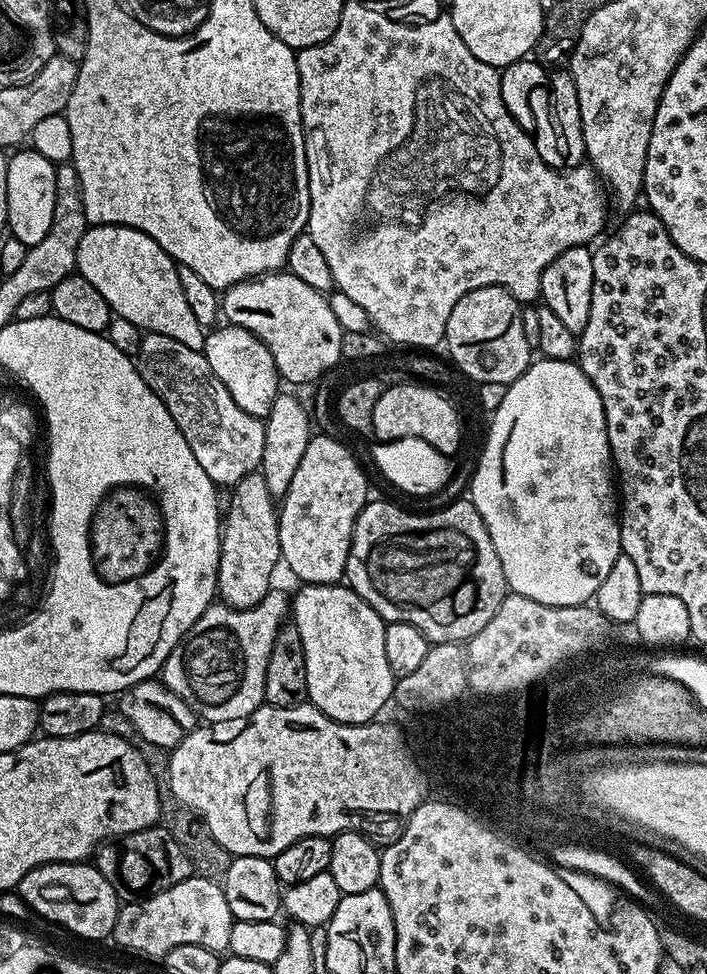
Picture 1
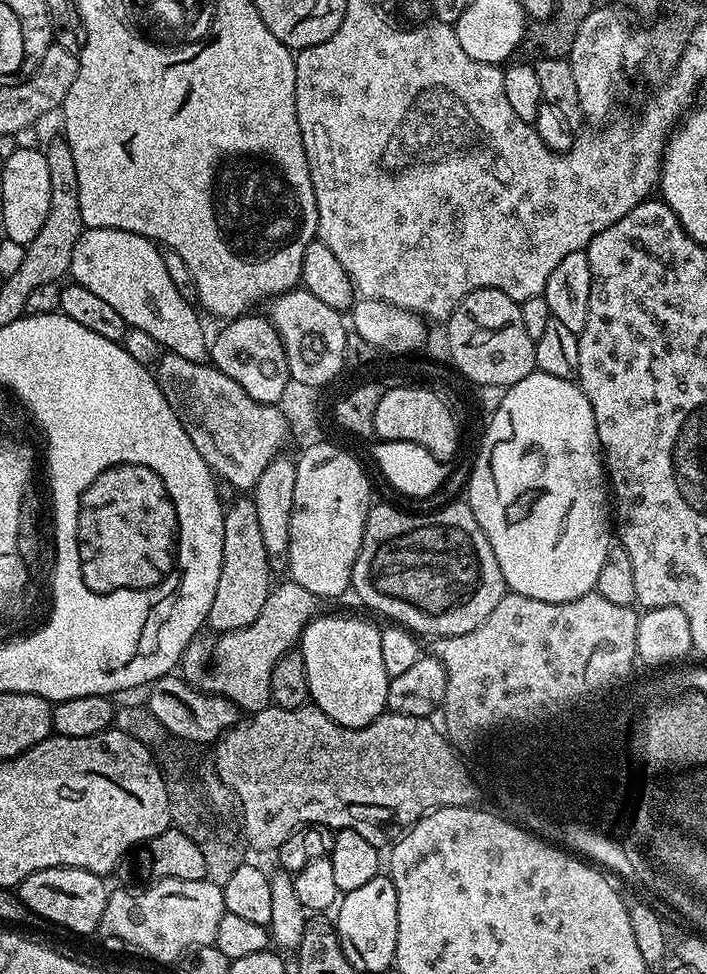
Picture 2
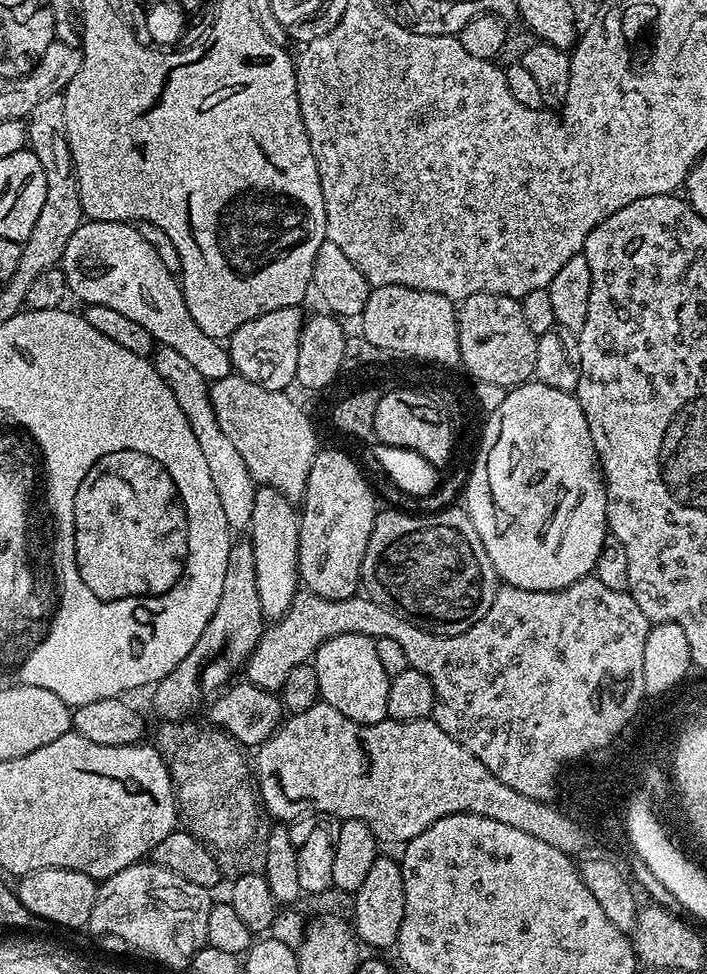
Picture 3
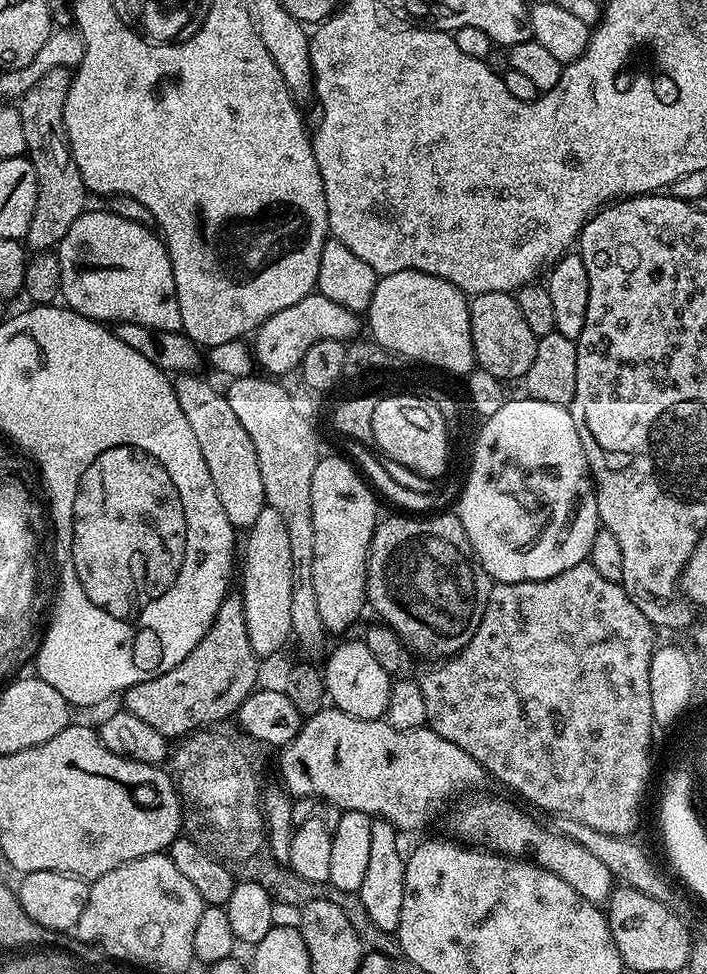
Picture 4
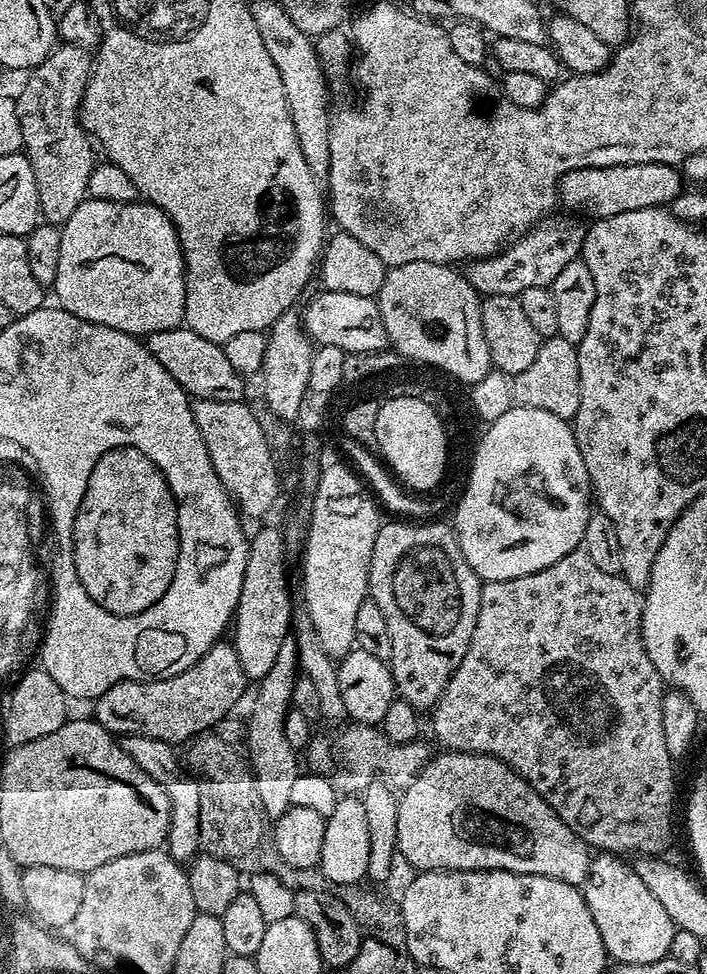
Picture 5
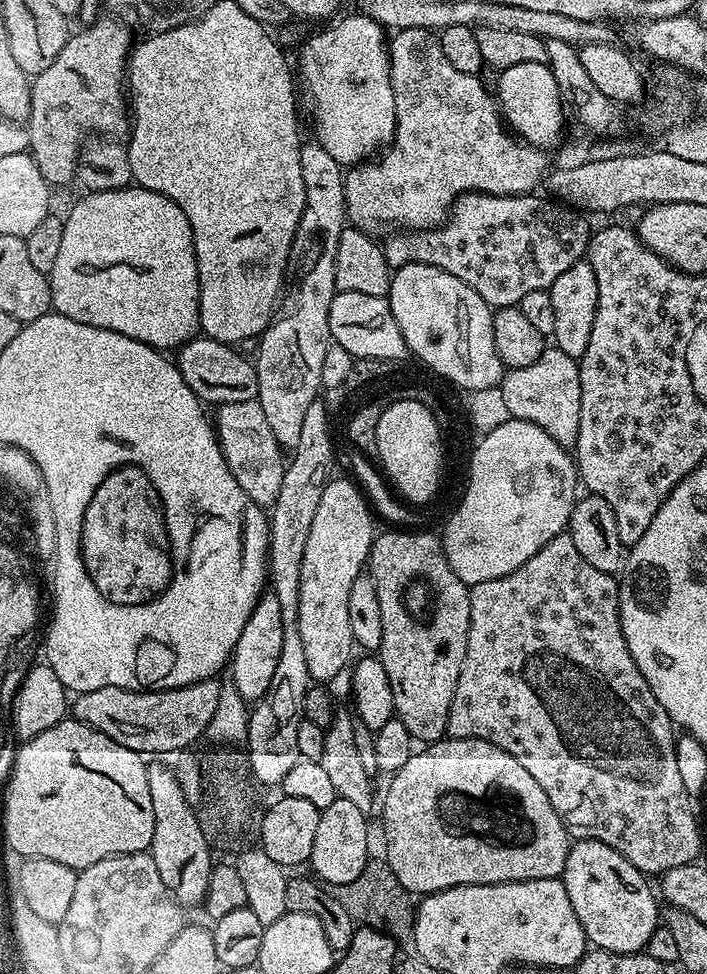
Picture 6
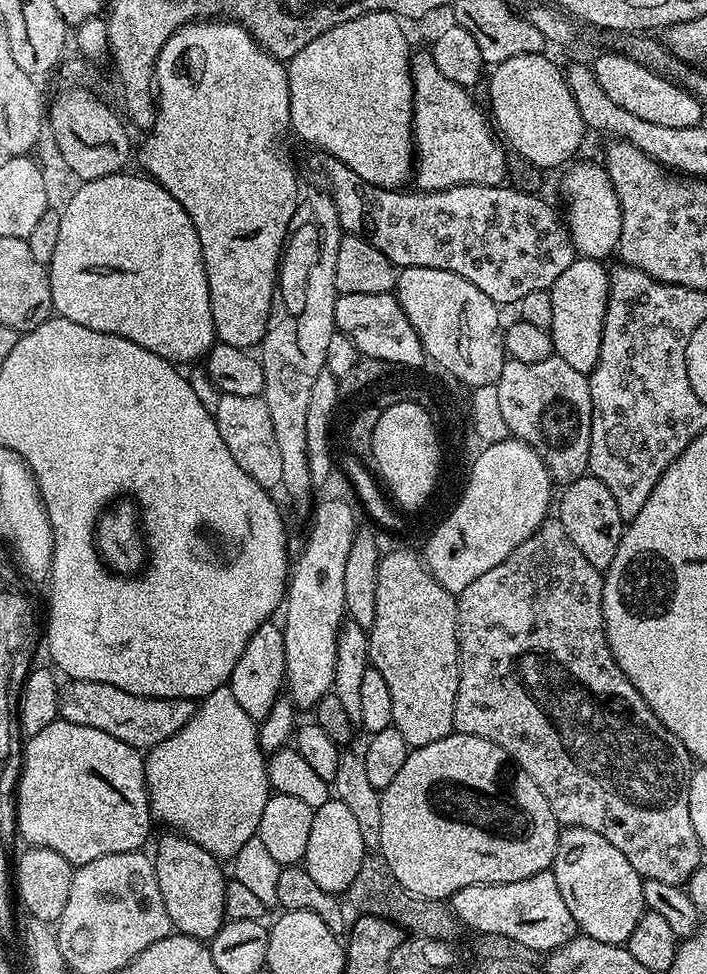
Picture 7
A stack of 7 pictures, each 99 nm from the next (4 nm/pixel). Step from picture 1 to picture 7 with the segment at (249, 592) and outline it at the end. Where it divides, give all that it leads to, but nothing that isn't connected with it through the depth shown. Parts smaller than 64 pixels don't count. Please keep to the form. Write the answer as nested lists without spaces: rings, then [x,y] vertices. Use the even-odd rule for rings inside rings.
[[[69,679],[67,683],[60,689],[59,719],[74,722],[74,726],[94,726],[94,730],[106,730],[110,738],[118,738],[118,742],[126,742],[126,746],[137,750],[152,748],[182,730],[198,707],[194,700],[139,696],[106,682]]]

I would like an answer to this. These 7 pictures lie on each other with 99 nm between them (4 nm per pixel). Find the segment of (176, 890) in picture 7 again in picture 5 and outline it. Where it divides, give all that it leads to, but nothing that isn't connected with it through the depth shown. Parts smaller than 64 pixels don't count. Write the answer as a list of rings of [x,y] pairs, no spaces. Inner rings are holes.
[[[126,736],[120,740],[122,750],[154,778],[166,790],[166,798],[170,798],[170,826],[168,827],[168,838],[166,851],[173,860],[177,862],[188,862],[201,851],[200,827],[198,826],[198,786],[196,781],[186,771],[180,756],[173,745],[162,742],[158,738],[146,738],[145,736]]]

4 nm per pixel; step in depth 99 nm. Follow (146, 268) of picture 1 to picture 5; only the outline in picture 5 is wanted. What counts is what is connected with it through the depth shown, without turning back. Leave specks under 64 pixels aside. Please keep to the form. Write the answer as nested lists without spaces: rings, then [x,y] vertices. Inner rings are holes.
[[[84,199],[60,228],[62,254],[58,257],[58,278],[54,291],[59,307],[86,322],[110,326],[137,338],[152,332],[174,330],[184,324],[186,282],[184,255],[170,218],[158,206],[147,202],[106,202]]]

